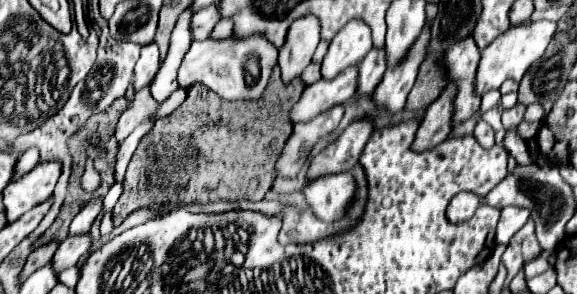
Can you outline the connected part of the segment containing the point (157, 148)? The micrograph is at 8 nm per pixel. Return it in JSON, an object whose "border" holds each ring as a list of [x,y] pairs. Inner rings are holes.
{"border":[[[278,66],[258,100],[228,102],[194,82],[182,106],[154,126],[154,140],[148,142],[148,136],[140,140],[126,170],[124,192],[114,208],[114,218],[122,222],[138,208],[168,212],[182,202],[262,200],[278,176],[274,166],[292,134],[290,110],[304,88],[300,78],[284,86]]]}

